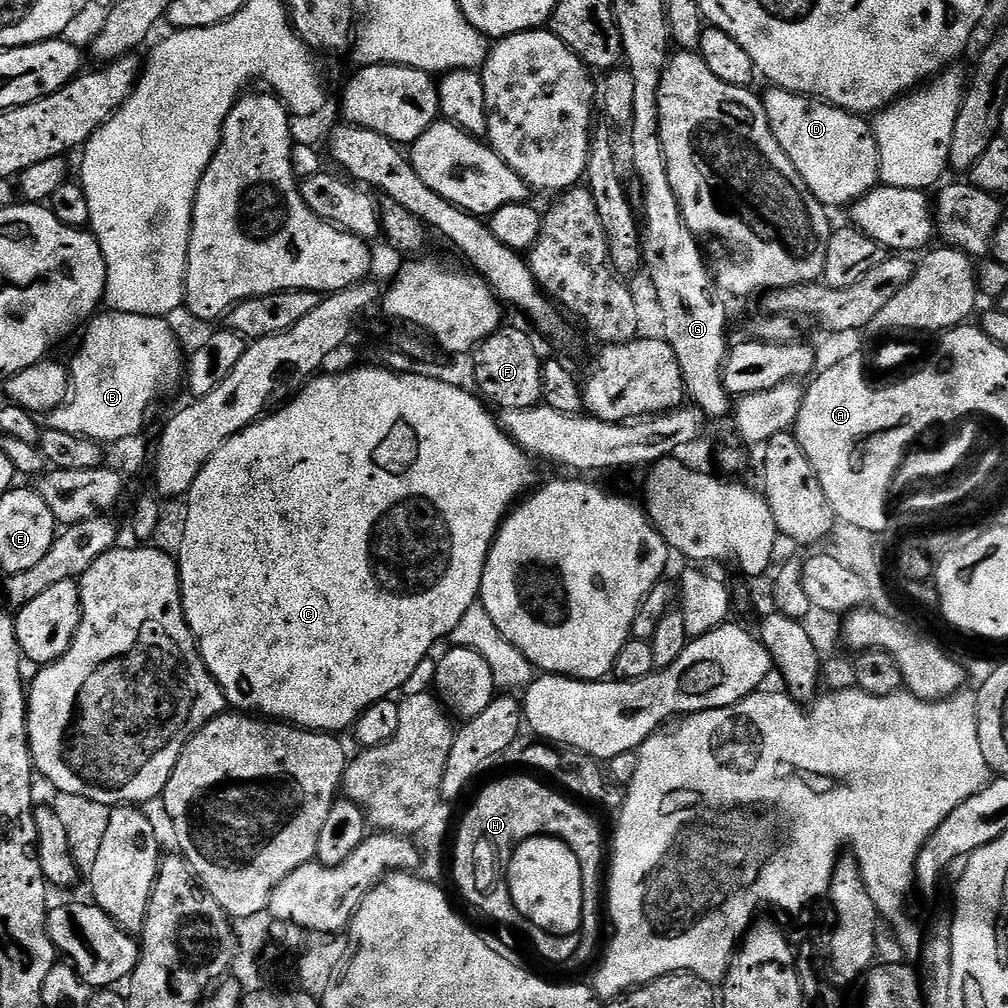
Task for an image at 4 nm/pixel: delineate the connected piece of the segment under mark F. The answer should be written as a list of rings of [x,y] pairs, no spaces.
[[[500,327],[471,353],[471,360],[472,376],[476,379],[479,395],[493,405],[496,403],[497,409],[526,410],[537,407],[543,401],[544,360],[536,353],[535,342],[522,329]]]

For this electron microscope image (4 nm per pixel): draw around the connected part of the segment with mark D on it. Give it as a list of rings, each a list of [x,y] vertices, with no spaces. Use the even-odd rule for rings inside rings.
[[[772,86],[767,90],[762,99],[774,138],[816,200],[825,206],[848,206],[877,187],[880,155],[871,123],[863,115],[835,108],[823,100],[799,96],[785,88]]]

